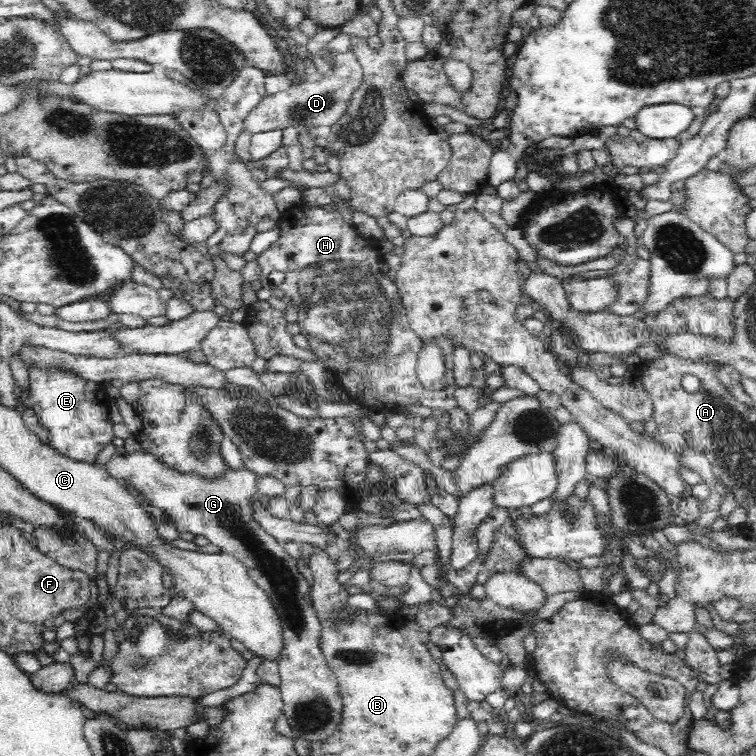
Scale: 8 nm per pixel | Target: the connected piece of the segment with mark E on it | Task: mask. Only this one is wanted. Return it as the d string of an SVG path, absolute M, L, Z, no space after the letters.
M32 368L28 374L29 392L22 392L25 408L31 408L39 418L41 426L48 430L48 444L58 454L75 460L94 464L100 451L114 440L114 428L109 417L110 398L98 400L96 392L100 383L82 380L71 372L55 368Z

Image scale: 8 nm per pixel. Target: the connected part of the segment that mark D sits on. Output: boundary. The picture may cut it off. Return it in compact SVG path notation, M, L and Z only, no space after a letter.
M351 48L347 52L332 51L332 56L334 56L336 64L324 78L310 83L301 79L285 92L267 94L243 118L241 130L254 135L268 132L276 127L283 130L299 124L306 127L324 125L331 127L345 111L345 104L349 96L359 87L362 69Z

